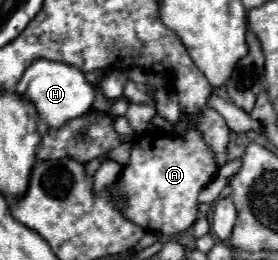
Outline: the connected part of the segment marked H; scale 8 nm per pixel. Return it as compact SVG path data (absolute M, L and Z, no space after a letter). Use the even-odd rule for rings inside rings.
M38 59L22 75L22 79L16 87L16 93L20 97L32 101L34 107L38 109L38 113L48 123L48 127L56 129L56 127L62 127L68 119L74 119L74 117L88 113L88 109L94 103L96 89L94 89L94 85L84 81L84 73L80 69L66 65L66 63L54 63L54 61Z

